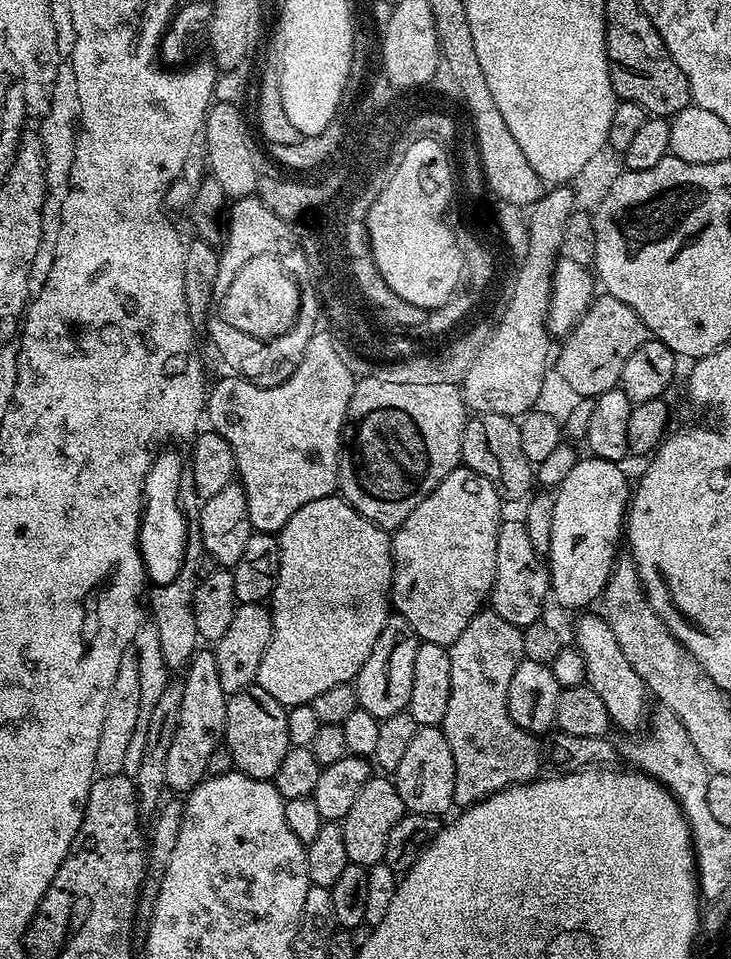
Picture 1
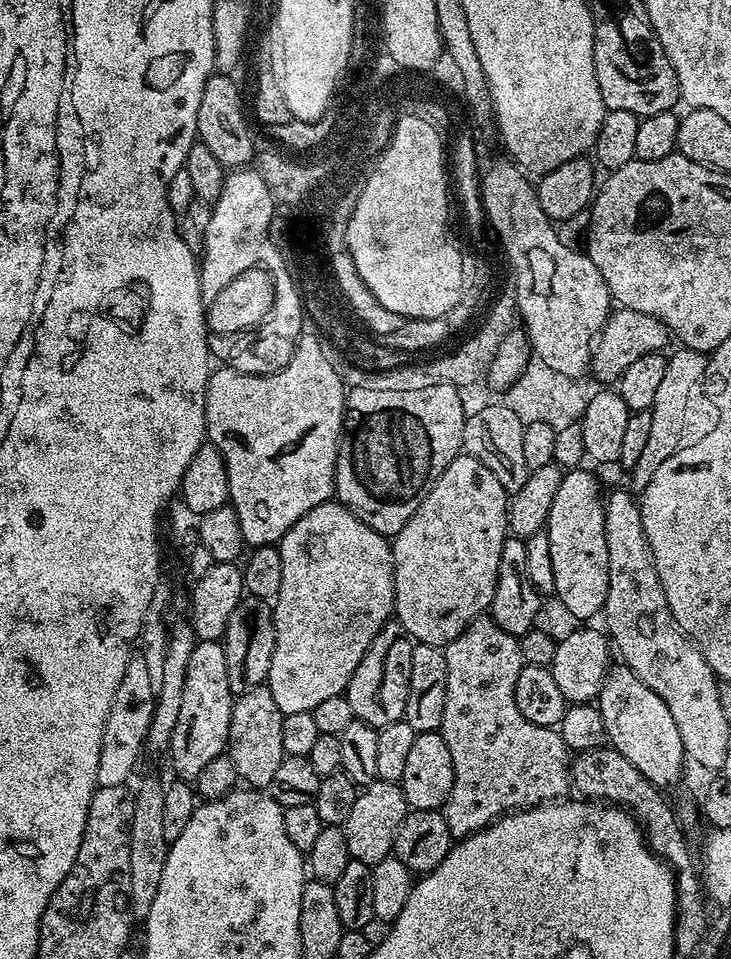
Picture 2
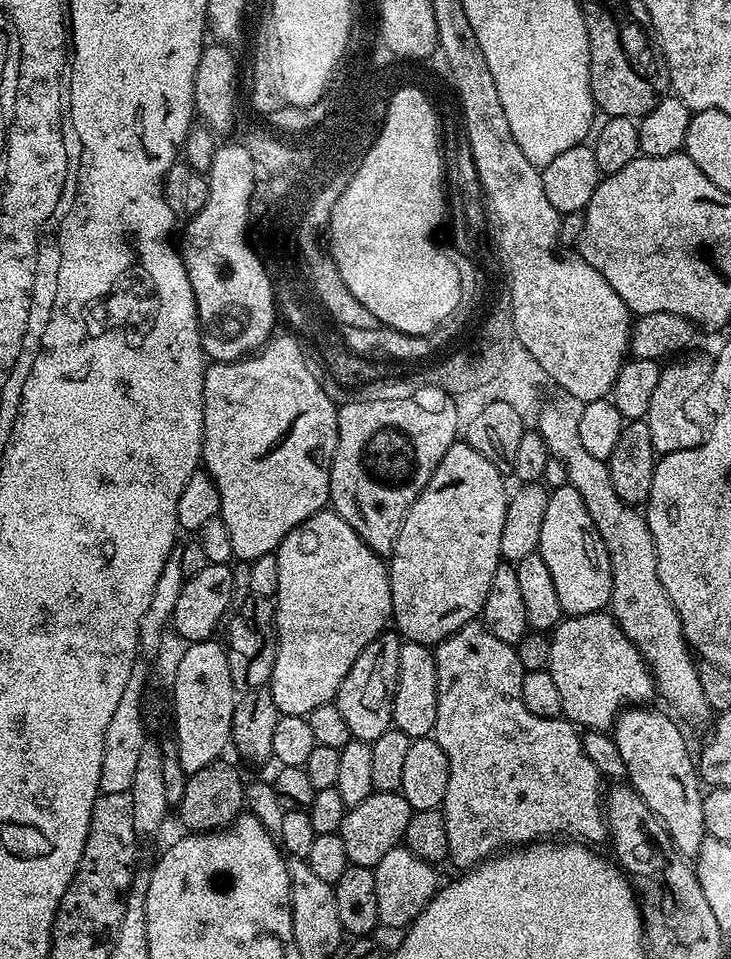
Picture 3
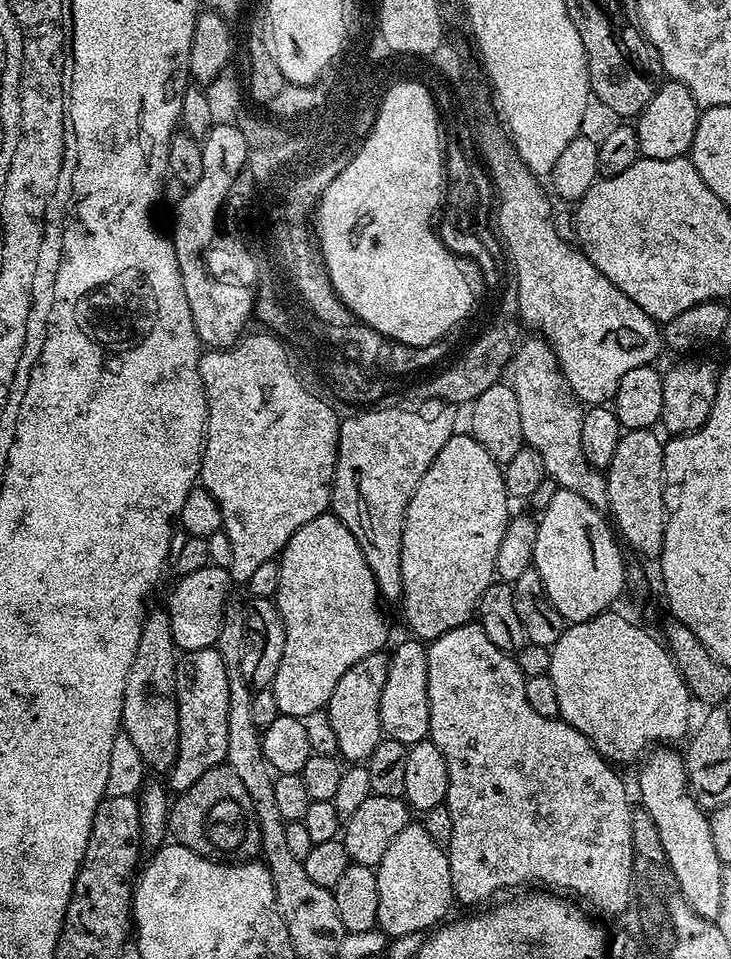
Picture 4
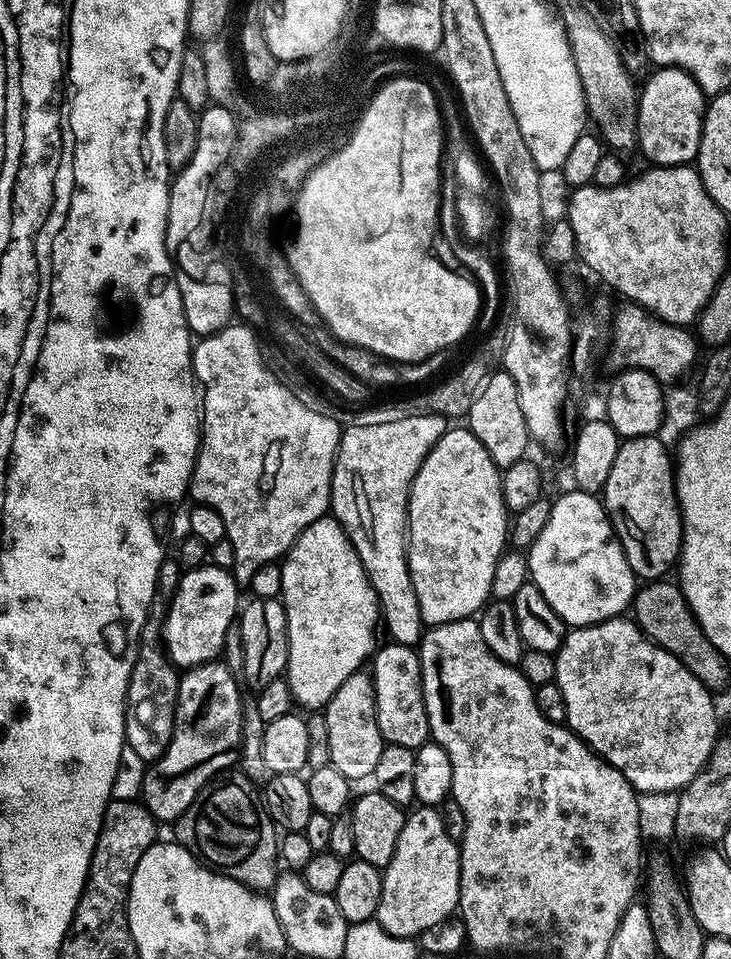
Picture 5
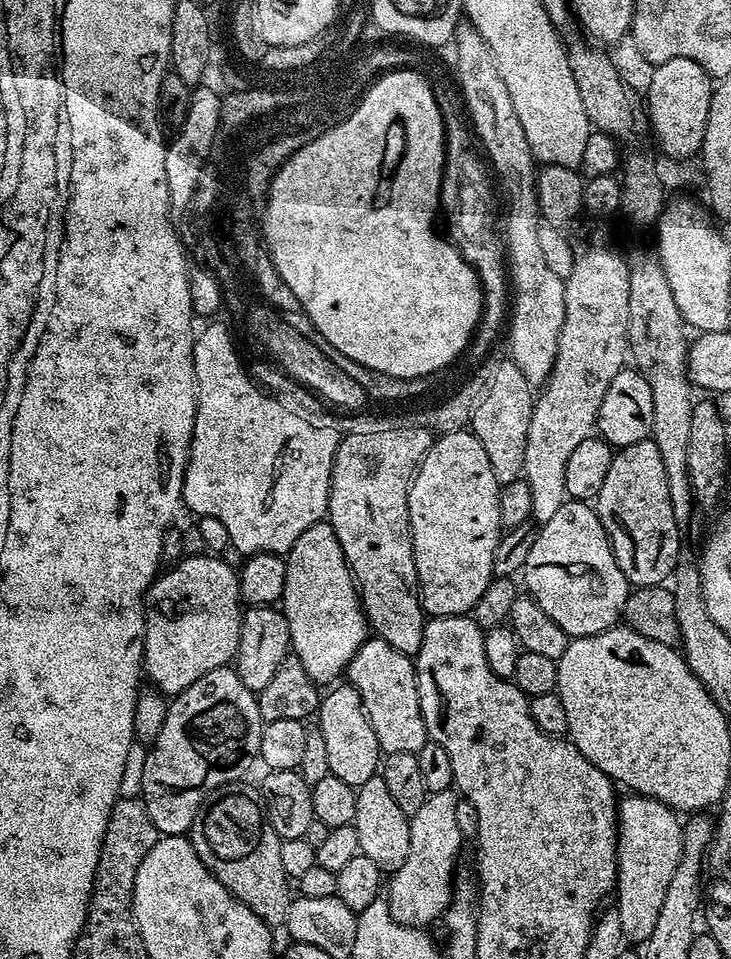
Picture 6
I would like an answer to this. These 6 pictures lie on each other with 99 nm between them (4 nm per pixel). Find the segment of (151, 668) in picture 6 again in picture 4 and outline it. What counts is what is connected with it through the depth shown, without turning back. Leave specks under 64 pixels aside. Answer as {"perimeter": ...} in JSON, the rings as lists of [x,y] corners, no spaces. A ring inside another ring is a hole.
{"perimeter":[[[209,566],[194,570],[194,574],[189,576],[179,577],[175,582],[176,589],[168,600],[168,624],[172,627],[171,643],[175,644],[181,653],[213,647],[222,626],[224,603],[230,595],[228,569]]]}

